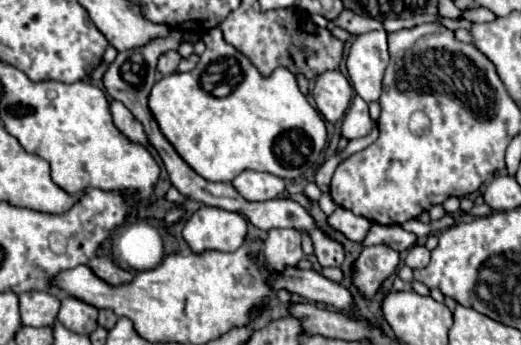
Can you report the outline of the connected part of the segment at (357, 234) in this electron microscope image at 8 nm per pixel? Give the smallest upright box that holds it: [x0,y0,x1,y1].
[328,207,372,241]

